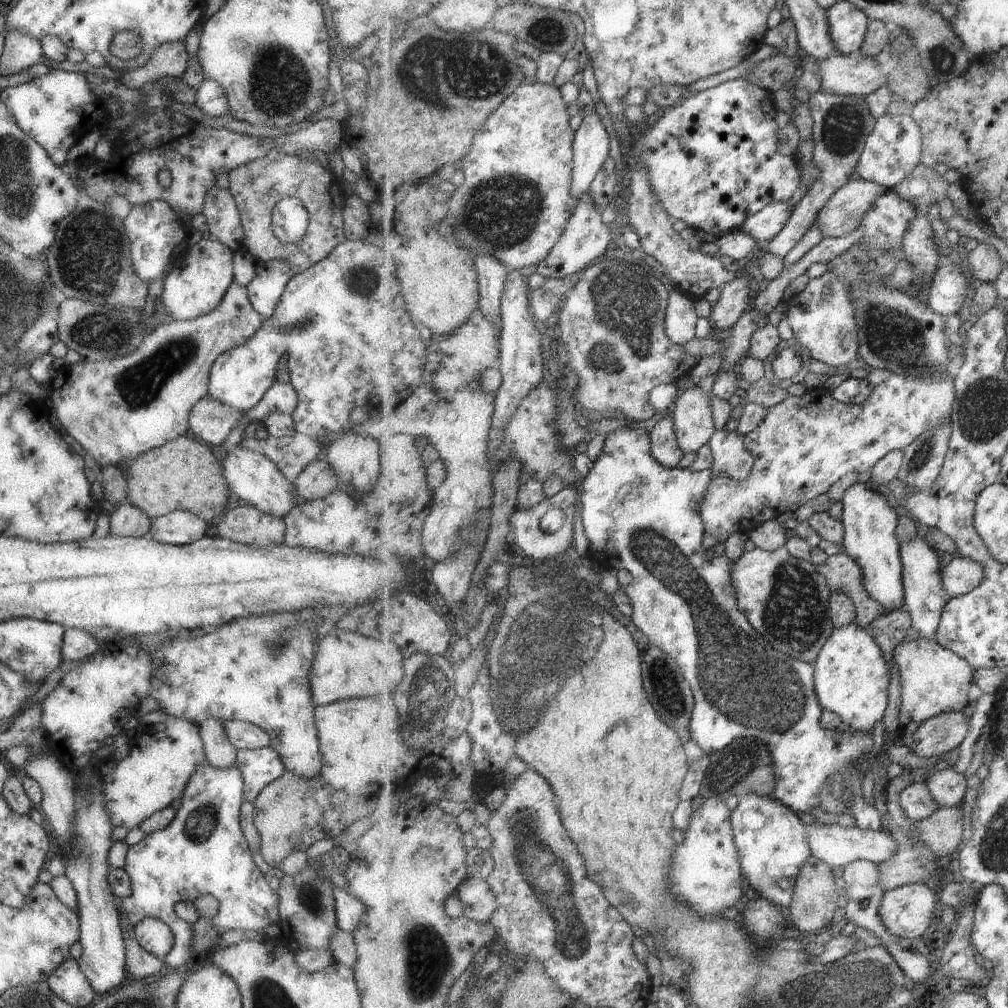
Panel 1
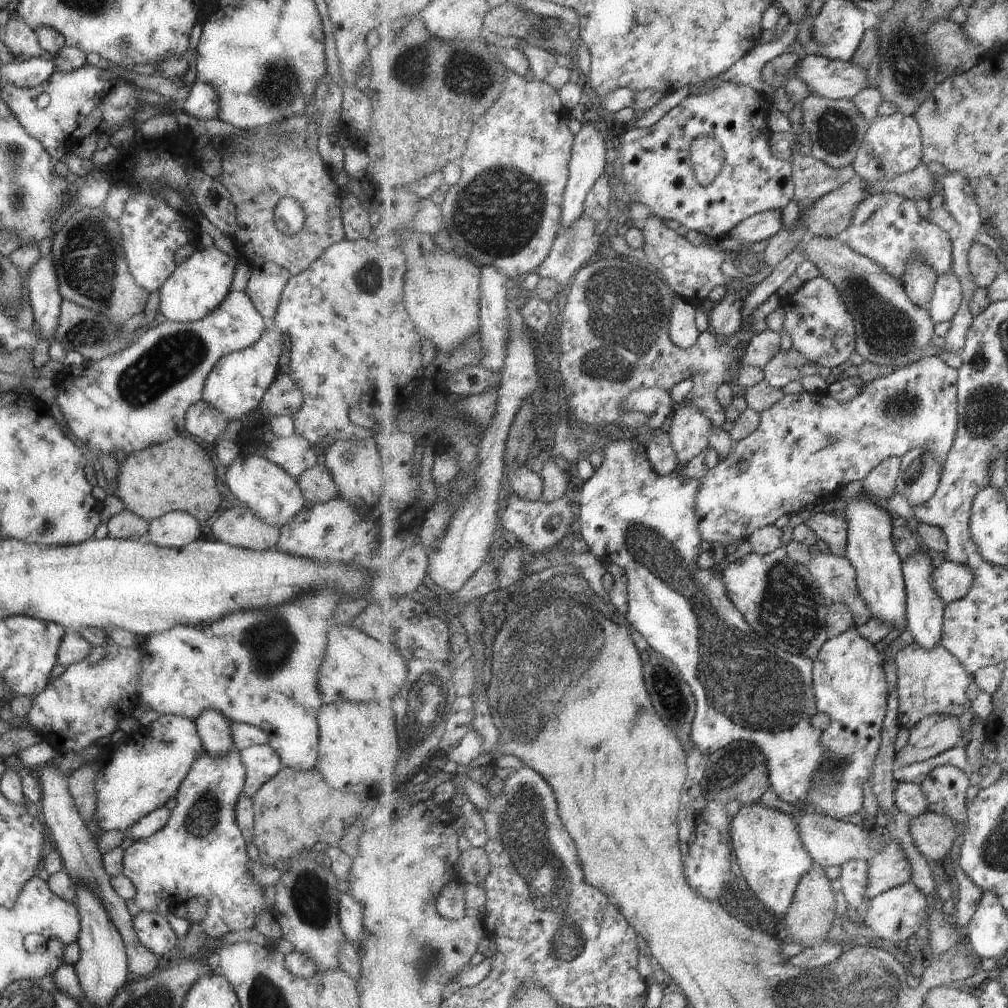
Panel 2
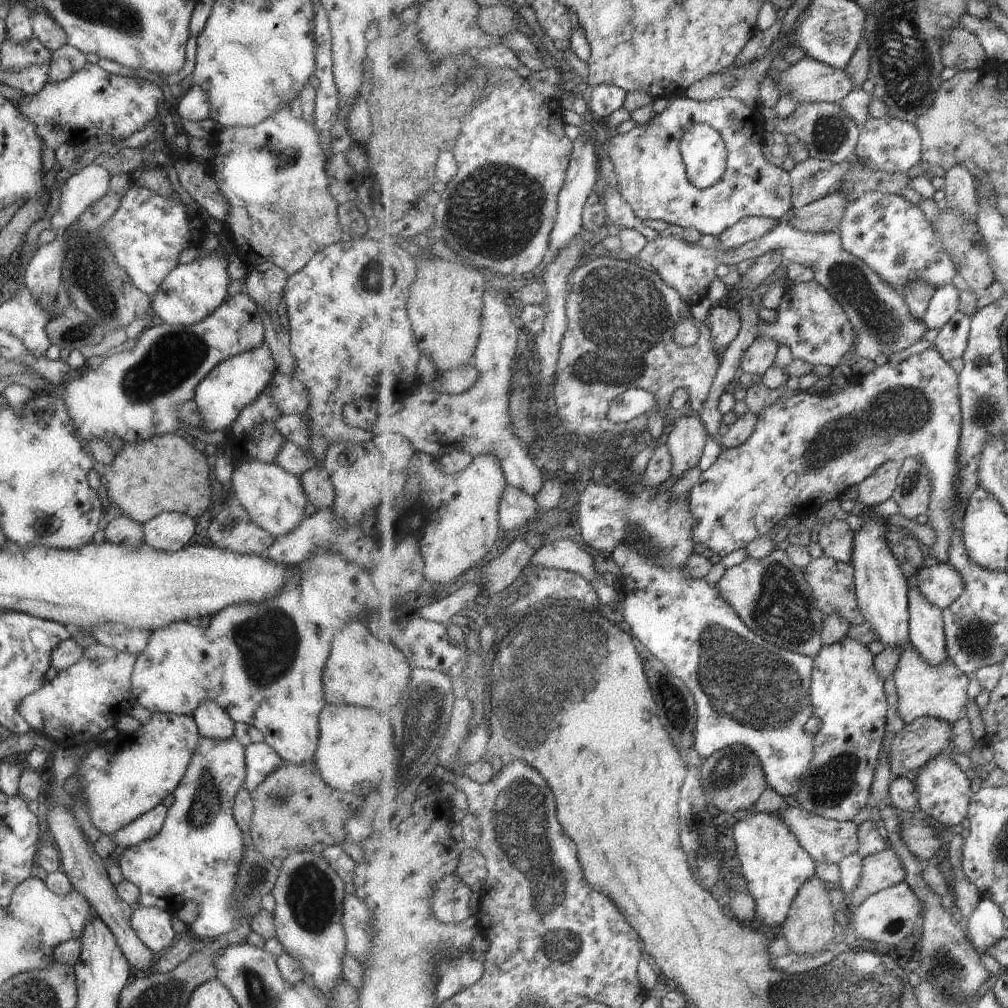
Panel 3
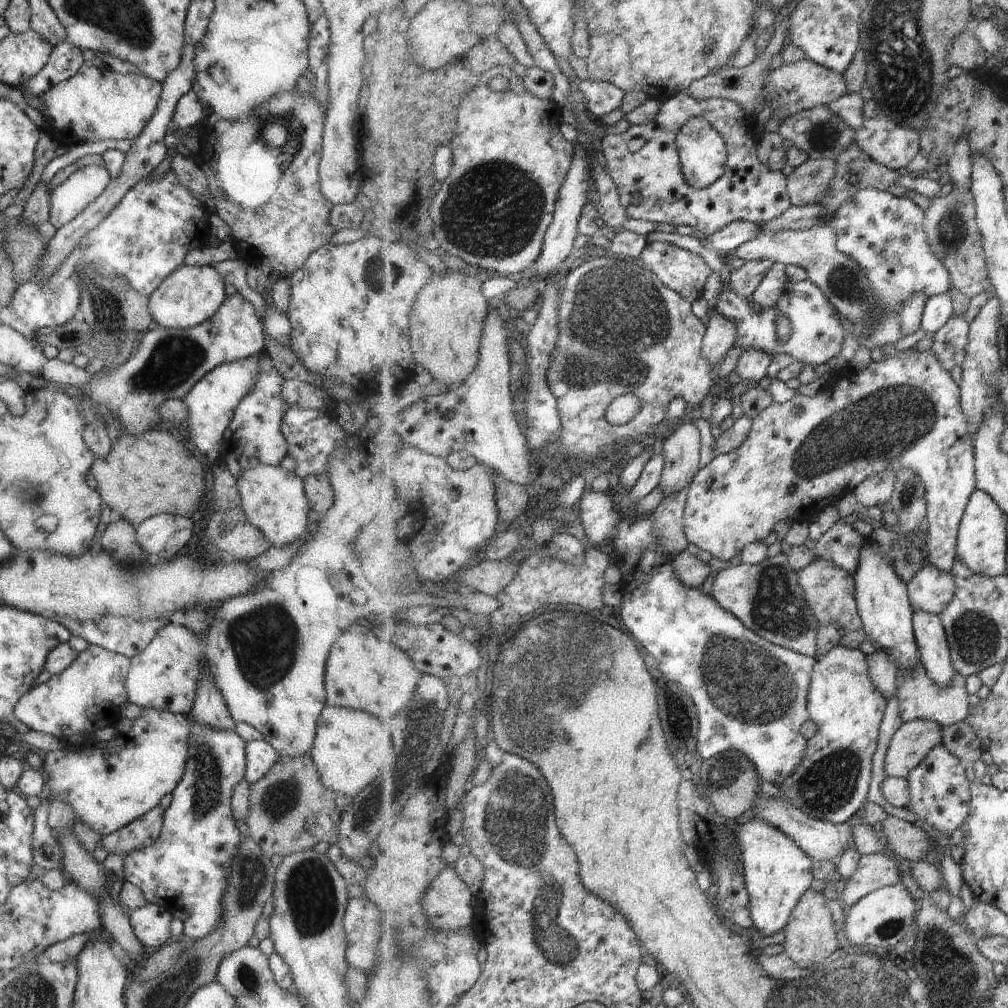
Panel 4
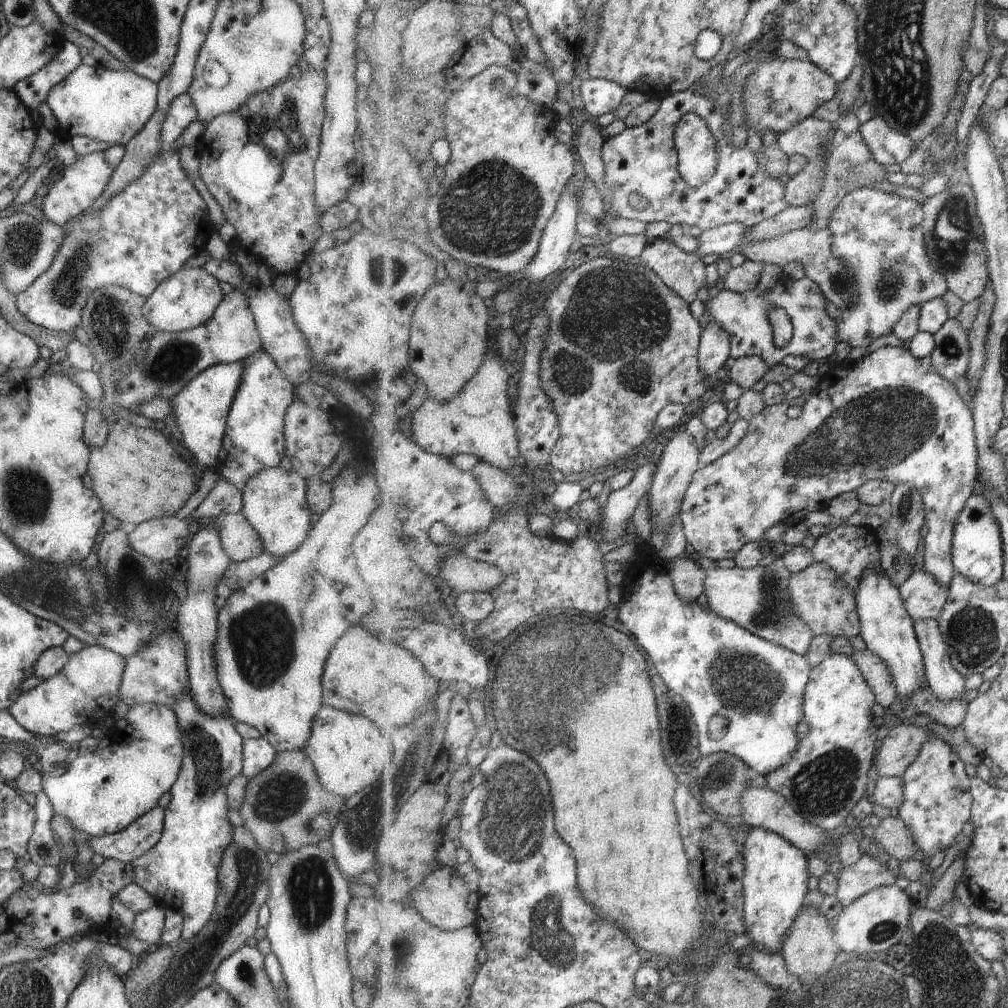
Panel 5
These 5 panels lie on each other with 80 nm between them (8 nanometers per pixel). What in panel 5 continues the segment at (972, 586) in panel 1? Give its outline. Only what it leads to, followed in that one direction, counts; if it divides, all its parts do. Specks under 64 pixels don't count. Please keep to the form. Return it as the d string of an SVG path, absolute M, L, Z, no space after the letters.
M924 568L915 570L909 580L900 586L900 591L914 622L938 619L950 595L950 587L942 585Z

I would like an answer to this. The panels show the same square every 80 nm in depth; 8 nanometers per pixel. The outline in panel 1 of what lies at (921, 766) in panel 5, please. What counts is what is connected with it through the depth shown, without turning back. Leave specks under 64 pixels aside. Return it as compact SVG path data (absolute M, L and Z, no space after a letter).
M949 768L946 771L935 772L926 779L925 784L941 807L956 807L963 804L967 780L961 773L953 772Z

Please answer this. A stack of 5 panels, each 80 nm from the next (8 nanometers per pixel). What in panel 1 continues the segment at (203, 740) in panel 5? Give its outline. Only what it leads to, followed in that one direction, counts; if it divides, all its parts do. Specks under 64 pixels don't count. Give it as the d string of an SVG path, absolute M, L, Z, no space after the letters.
M204 760L186 782L180 796L181 806L175 811L173 820L162 831L153 831L136 845L130 846L125 854L122 869L128 874L131 890L129 896L118 899L118 910L127 916L127 922L132 927L142 918L151 917L170 928L173 944L162 959L172 969L179 969L195 958L192 952L191 925L181 920L173 910L178 902L193 901L205 892L212 894L219 902L217 913L213 917L213 926L218 928L218 932L238 928L262 932L271 922L277 924L277 893L269 887L266 878L255 867L238 821L243 802L242 782L242 774L235 764L229 769L218 769Z

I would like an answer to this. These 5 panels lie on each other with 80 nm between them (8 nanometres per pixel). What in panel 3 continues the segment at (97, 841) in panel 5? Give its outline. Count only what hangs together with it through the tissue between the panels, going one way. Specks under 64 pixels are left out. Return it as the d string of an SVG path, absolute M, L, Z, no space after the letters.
M159 803L151 810L144 812L129 824L113 833L114 842L123 848L135 846L145 839L152 839L158 833L166 817L166 807Z

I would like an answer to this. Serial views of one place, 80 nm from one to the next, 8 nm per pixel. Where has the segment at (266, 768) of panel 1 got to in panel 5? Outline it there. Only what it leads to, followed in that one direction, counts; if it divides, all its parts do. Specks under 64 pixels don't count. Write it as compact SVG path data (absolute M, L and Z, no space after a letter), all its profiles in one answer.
M253 737L242 739L242 769L241 774L253 778L266 766L271 764L276 750L264 738Z

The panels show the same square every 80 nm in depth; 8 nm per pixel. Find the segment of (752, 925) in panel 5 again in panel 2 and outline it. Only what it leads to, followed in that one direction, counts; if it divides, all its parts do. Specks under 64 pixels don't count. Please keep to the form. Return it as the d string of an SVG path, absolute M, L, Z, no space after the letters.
M760 802L747 803L740 805L732 819L732 840L737 862L749 888L753 890L756 898L763 902L765 908L784 917L792 908L800 880L813 868L813 865L817 865L816 859L804 845L798 822L792 815L784 814L779 809L767 807Z

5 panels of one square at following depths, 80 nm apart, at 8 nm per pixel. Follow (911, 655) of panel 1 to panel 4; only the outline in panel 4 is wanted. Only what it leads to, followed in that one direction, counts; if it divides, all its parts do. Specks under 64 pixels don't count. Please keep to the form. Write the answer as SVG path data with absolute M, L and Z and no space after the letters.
M919 664L917 670L903 670L899 668L897 672L897 700L899 702L898 711L903 723L918 719L931 720L937 722L941 727L953 726L961 722L968 721L971 715L969 710L969 692L967 692L967 678L963 674L955 674L955 680L951 686L943 688L939 686L922 666Z

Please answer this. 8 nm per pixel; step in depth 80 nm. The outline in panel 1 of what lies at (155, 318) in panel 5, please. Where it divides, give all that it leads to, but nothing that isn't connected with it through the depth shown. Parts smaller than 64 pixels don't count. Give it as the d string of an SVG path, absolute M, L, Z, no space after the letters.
M215 238L202 239L192 246L177 260L166 276L162 293L159 297L165 311L173 320L184 321L207 314L223 298L228 284L232 281L232 252Z

